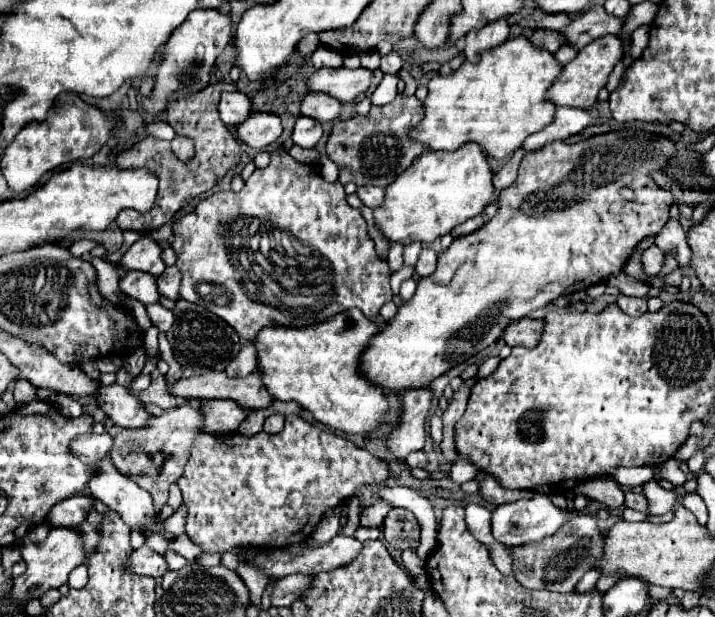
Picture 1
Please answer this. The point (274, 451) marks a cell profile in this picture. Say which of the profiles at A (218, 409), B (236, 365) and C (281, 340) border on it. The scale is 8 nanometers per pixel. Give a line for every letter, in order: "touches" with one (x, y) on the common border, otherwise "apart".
A: touches (219, 434)
B: apart
C: touches (335, 431)

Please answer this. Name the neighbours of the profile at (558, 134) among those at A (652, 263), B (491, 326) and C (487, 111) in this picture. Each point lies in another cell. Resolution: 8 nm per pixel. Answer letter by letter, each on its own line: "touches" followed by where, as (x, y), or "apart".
A: apart
B: touches (544, 146)
C: touches (539, 130)

